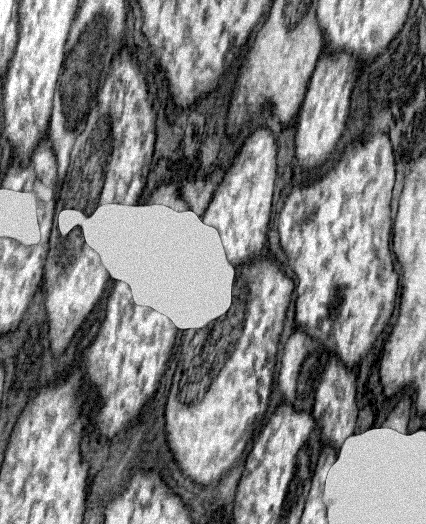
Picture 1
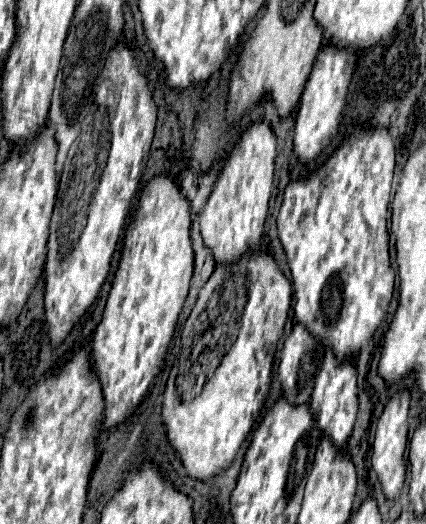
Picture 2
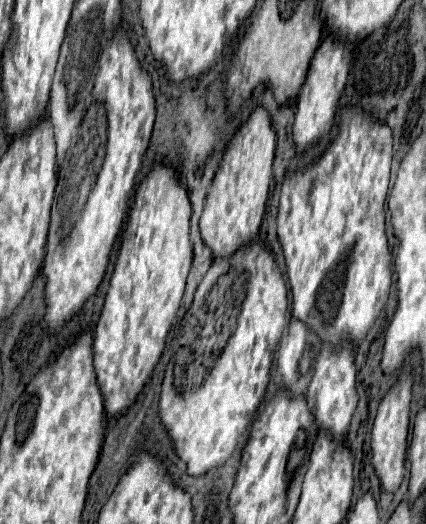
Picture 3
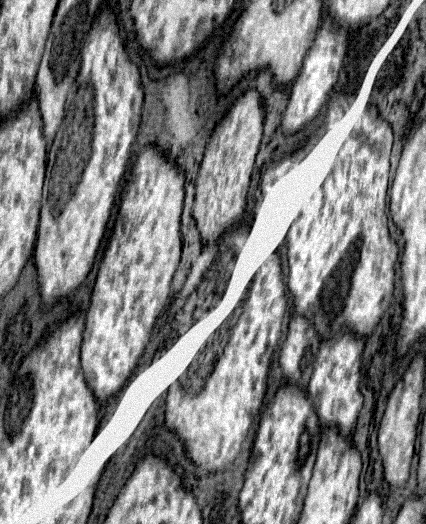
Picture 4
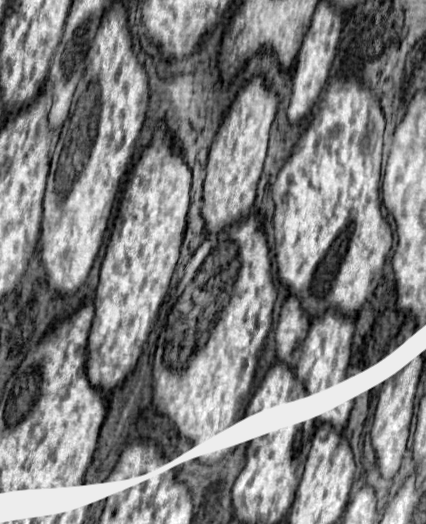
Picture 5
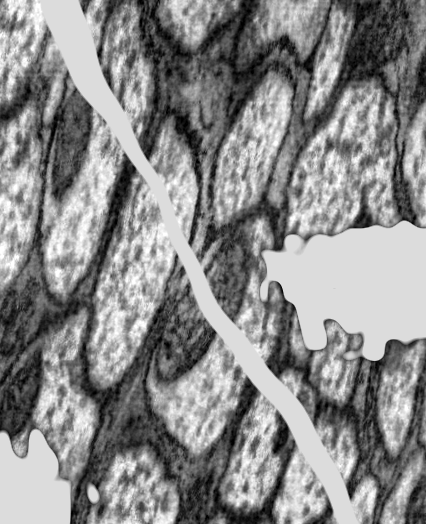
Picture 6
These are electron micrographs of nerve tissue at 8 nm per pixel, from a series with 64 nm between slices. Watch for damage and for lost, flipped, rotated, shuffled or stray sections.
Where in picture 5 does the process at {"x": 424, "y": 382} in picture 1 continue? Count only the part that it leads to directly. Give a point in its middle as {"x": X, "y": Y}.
{"x": 425, "y": 192}

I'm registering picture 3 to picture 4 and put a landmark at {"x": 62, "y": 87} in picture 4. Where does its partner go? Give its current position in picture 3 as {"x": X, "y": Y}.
{"x": 73, "y": 96}

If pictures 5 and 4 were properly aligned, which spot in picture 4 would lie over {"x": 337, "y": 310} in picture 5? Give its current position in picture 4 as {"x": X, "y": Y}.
{"x": 346, "y": 323}

